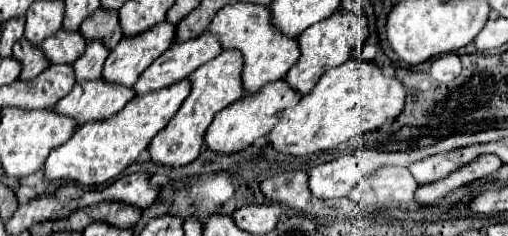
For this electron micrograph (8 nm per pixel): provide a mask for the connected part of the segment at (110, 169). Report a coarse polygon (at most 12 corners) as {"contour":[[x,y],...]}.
{"contour":[[190,81],[134,97],[50,151],[44,181],[118,177],[170,123]]}

